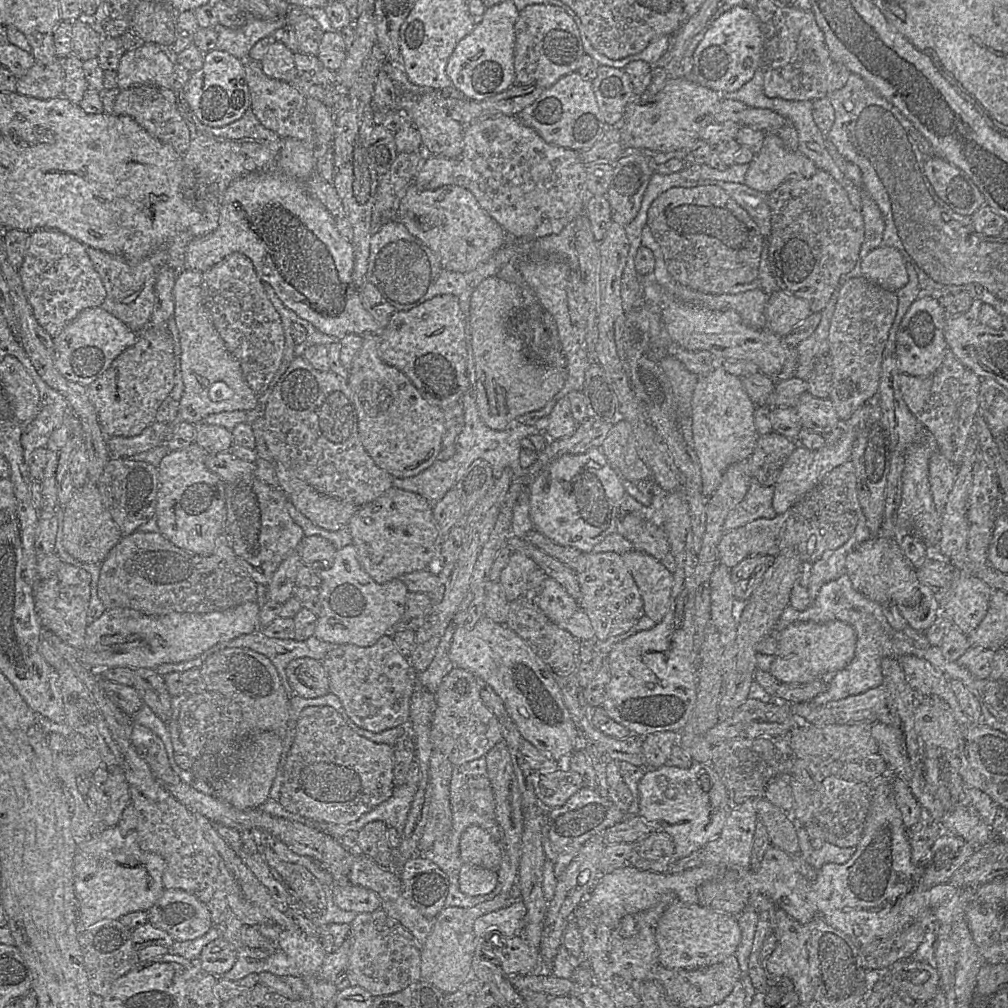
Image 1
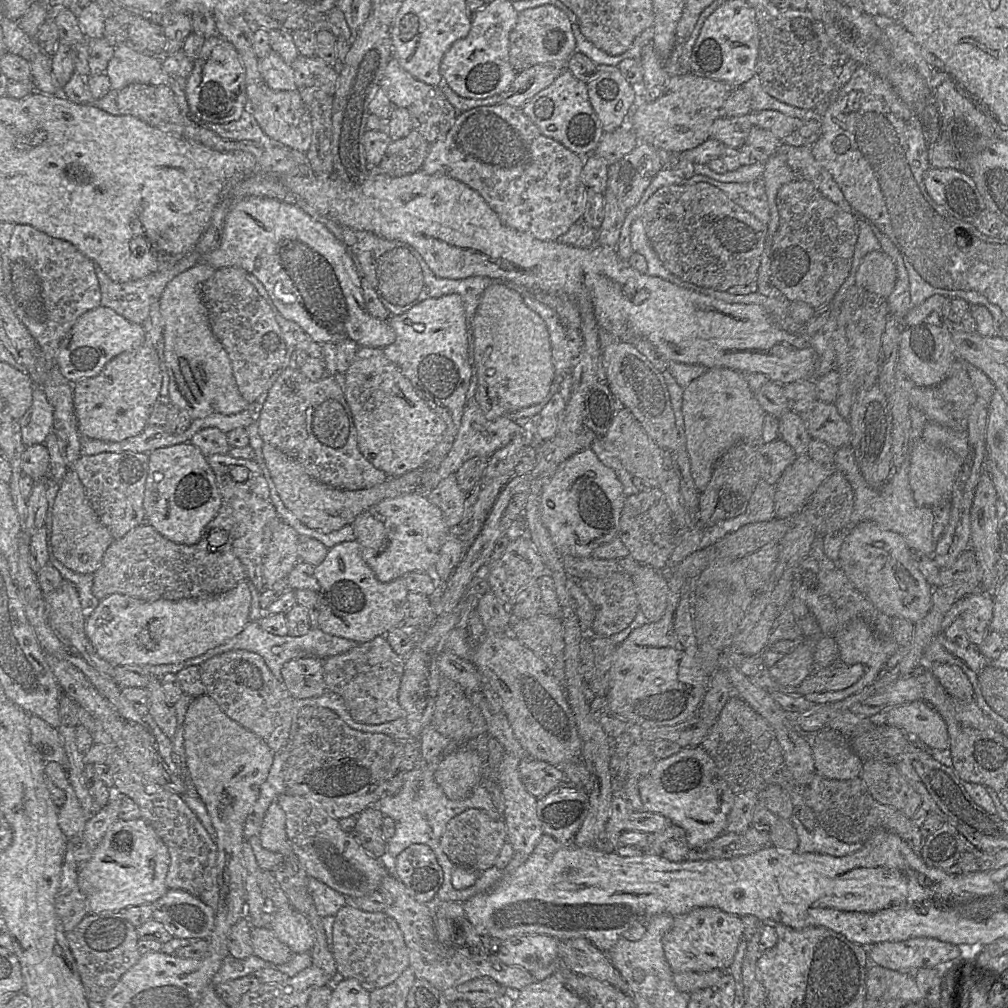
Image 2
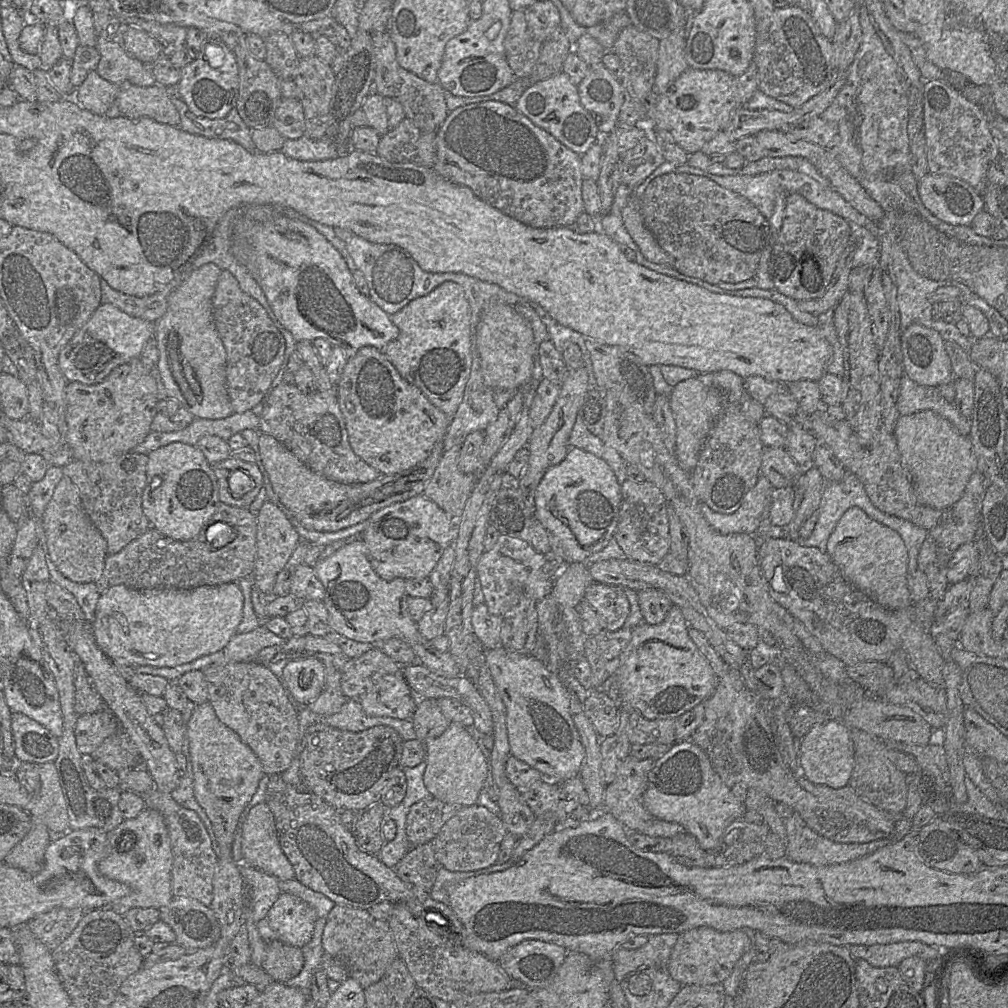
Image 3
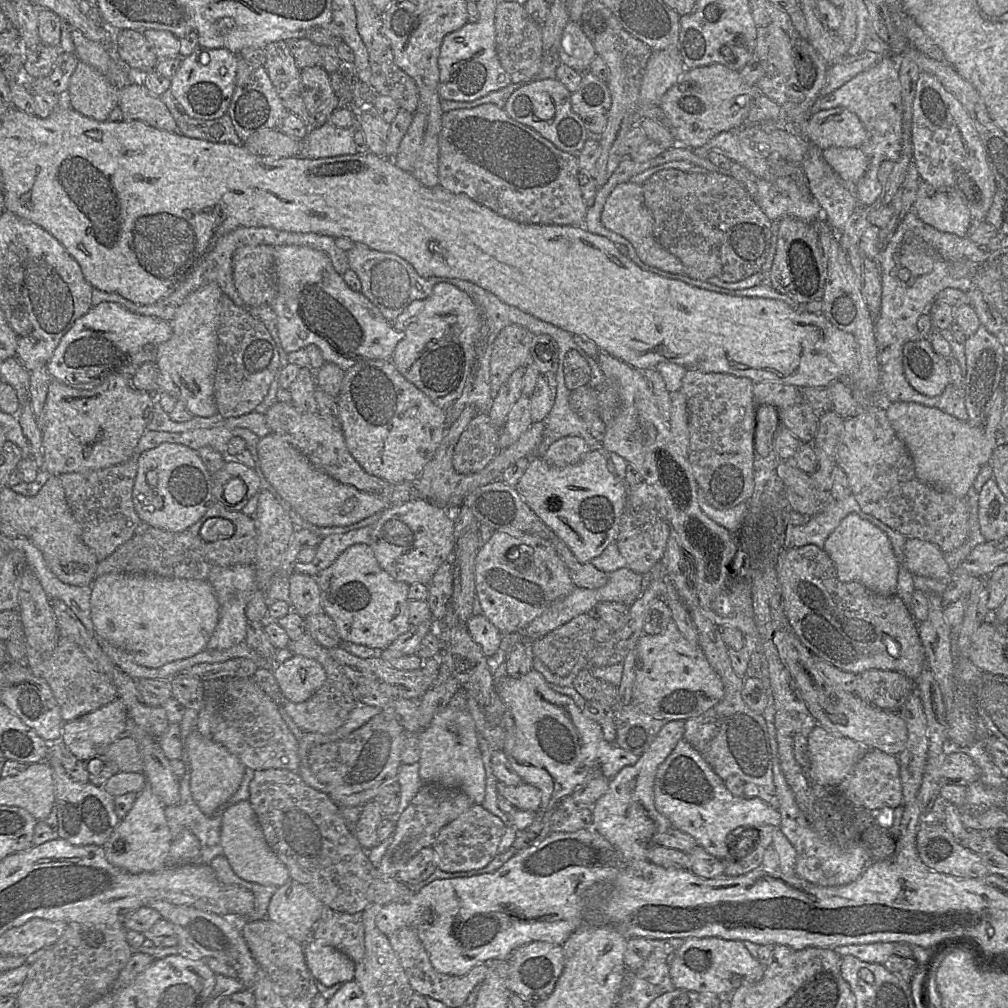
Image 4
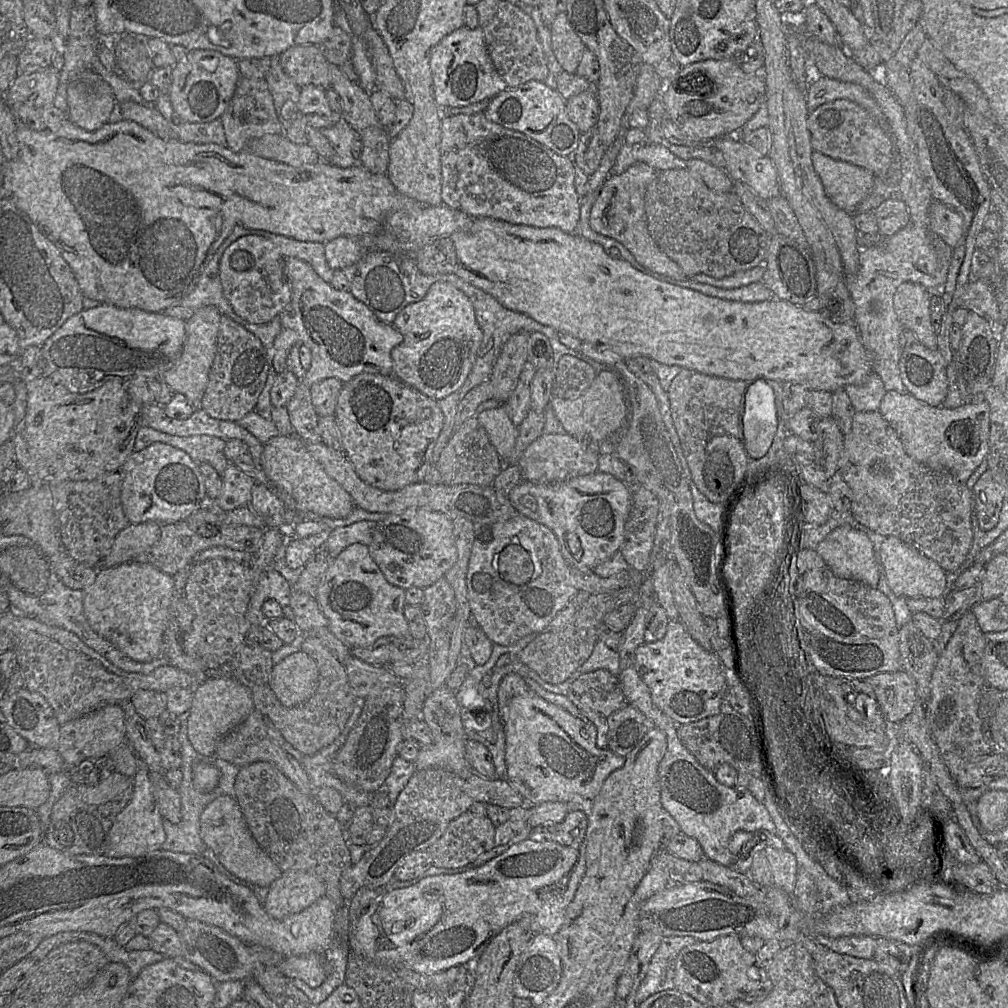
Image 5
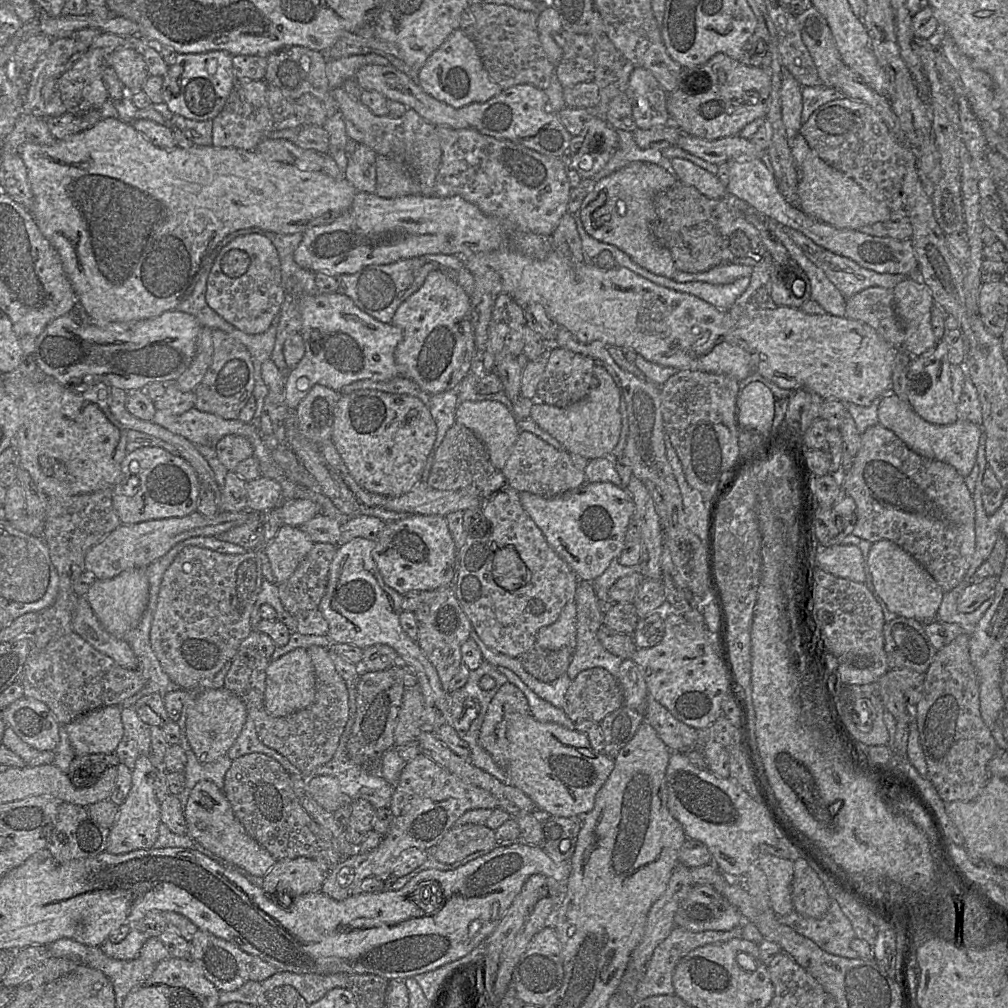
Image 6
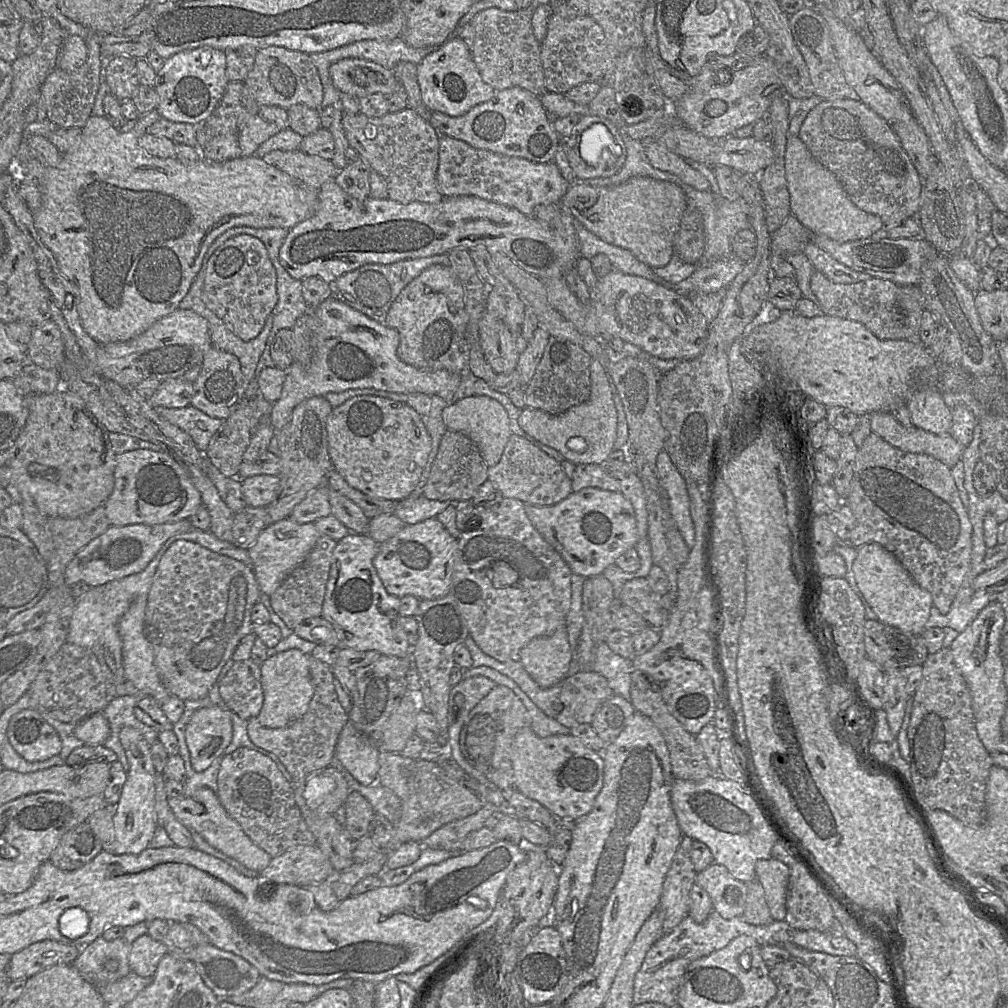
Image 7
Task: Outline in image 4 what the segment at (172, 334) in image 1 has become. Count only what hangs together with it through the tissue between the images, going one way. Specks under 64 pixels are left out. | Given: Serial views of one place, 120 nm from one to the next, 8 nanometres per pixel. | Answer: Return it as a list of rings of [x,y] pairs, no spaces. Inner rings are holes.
[[[111,375],[99,386],[81,390],[68,386],[60,381],[51,380],[48,387],[47,397],[44,405],[45,411],[45,426],[41,429],[42,444],[41,444],[41,471],[47,471],[51,476],[59,476],[63,473],[70,472],[92,472],[101,470],[110,466],[118,465],[131,459],[135,455],[135,448],[147,430],[147,425],[151,420],[154,404],[152,403],[152,393],[135,389],[131,384],[131,378],[123,375]]]

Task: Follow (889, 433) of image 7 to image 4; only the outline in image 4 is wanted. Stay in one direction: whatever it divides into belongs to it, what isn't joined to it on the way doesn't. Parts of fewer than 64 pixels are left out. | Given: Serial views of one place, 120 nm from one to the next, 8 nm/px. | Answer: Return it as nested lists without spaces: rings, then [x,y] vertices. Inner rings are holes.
[[[999,387],[990,401],[984,428],[976,428],[968,421],[958,420],[937,408],[913,402],[890,403],[885,412],[890,425],[912,457],[917,479],[938,490],[965,497],[980,469],[990,461],[997,444],[995,433],[999,432],[1003,406],[1004,392]]]

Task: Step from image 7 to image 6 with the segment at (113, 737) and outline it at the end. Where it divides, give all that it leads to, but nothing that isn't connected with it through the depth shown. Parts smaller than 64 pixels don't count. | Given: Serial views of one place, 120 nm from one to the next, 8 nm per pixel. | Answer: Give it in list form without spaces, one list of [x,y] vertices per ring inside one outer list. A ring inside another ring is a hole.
[[[131,707],[121,709],[123,736],[115,754],[120,763],[133,770],[140,756],[151,756],[150,727],[137,716]]]

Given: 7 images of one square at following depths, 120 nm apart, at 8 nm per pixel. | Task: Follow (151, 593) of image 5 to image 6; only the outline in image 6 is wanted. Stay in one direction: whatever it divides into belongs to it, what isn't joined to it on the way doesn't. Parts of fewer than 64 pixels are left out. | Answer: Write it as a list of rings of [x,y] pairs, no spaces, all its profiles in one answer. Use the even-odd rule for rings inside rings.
[[[144,568],[128,569],[110,579],[95,580],[85,598],[103,628],[118,639],[125,639],[125,636],[139,624],[147,607],[149,581]]]

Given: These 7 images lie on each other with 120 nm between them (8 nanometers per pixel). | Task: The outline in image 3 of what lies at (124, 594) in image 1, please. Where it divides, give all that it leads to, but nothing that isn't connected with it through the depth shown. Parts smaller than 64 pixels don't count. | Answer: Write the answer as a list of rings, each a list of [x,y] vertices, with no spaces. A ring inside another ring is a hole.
[[[220,502],[213,516],[193,539],[175,540],[150,527],[119,552],[107,554],[103,572],[95,584],[99,594],[116,585],[136,590],[192,589],[204,585],[220,585],[252,577],[256,557],[257,516],[248,508]],[[217,521],[229,524],[235,531],[235,538],[221,548],[212,547],[206,539],[207,528]]]

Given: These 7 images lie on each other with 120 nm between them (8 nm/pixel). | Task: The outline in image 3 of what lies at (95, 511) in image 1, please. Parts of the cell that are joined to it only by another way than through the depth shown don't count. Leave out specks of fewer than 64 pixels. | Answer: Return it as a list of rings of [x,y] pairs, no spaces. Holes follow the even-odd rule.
[[[63,475],[44,513],[36,521],[36,534],[45,555],[49,554],[58,571],[73,582],[96,582],[104,569],[107,542],[87,516],[78,487]]]

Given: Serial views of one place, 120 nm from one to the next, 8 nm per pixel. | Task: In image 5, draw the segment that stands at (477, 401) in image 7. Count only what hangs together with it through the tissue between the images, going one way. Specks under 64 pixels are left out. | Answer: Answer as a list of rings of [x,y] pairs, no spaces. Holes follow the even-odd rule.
[[[505,404],[479,412],[476,418],[486,431],[500,459],[508,459],[515,445],[518,427],[510,419]]]

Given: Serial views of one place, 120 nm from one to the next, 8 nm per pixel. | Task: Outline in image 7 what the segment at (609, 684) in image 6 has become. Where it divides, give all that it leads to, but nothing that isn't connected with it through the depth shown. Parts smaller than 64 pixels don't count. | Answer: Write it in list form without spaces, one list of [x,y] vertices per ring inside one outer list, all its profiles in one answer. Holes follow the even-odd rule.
[[[580,671],[574,675],[566,676],[560,684],[559,701],[554,702],[553,710],[557,713],[555,720],[569,729],[580,724],[591,724],[601,704],[615,695],[607,680],[593,671]]]

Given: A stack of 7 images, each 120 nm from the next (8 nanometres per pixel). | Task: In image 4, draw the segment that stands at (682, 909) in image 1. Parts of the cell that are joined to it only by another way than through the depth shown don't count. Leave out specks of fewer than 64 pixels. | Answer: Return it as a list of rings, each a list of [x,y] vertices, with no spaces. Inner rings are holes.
[[[718,937],[687,938],[676,950],[670,968],[671,980],[678,989],[724,996],[741,986],[760,981],[765,966],[751,955],[741,940]]]

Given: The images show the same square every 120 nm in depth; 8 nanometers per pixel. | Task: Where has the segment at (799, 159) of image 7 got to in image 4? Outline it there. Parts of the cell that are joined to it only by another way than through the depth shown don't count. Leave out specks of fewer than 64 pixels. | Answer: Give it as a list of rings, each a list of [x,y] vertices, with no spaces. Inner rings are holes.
[[[830,147],[822,151],[822,156],[842,180],[852,184],[860,181],[869,165],[860,148]]]

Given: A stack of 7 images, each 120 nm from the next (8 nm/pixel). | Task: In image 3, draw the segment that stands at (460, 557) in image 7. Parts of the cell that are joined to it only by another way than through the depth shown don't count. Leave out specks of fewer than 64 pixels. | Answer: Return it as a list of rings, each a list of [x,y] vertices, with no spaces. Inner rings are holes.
[[[500,534],[494,547],[485,551],[478,561],[477,581],[481,585],[489,612],[503,617],[522,599],[538,602],[550,594],[554,579],[560,571],[561,567],[538,553],[528,542]]]

